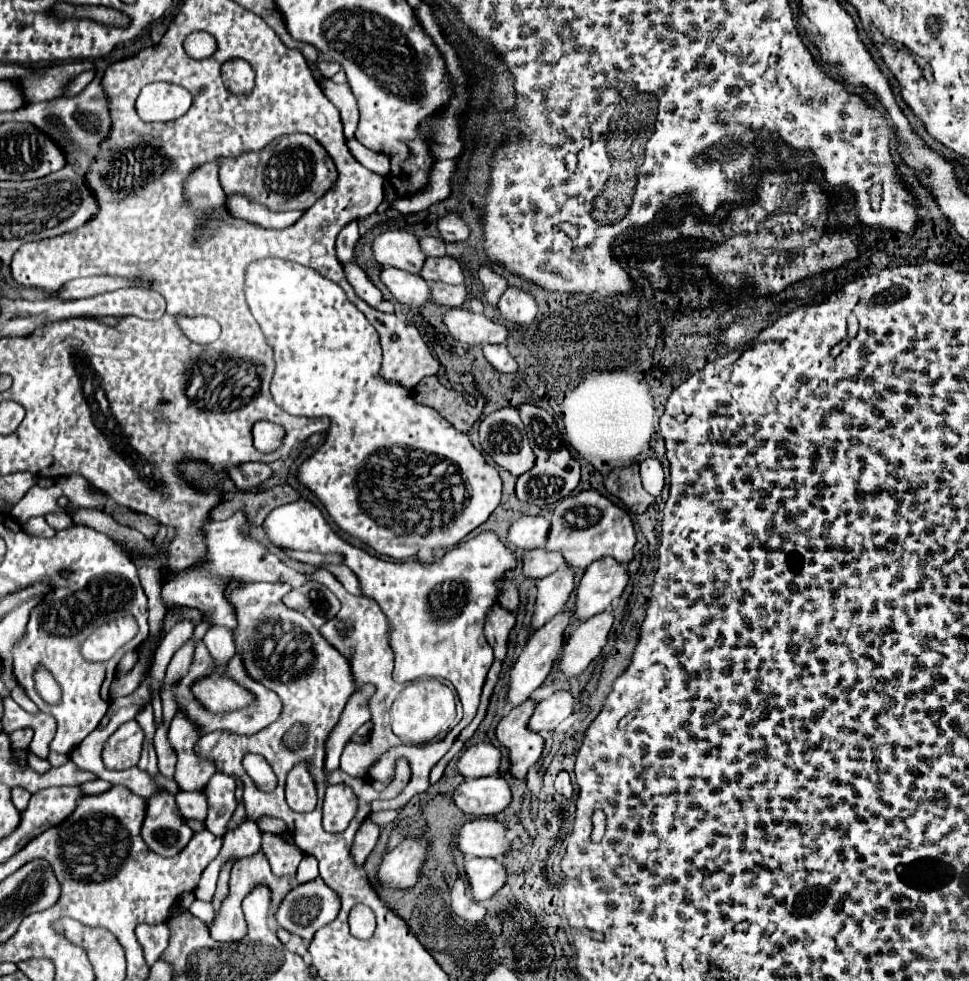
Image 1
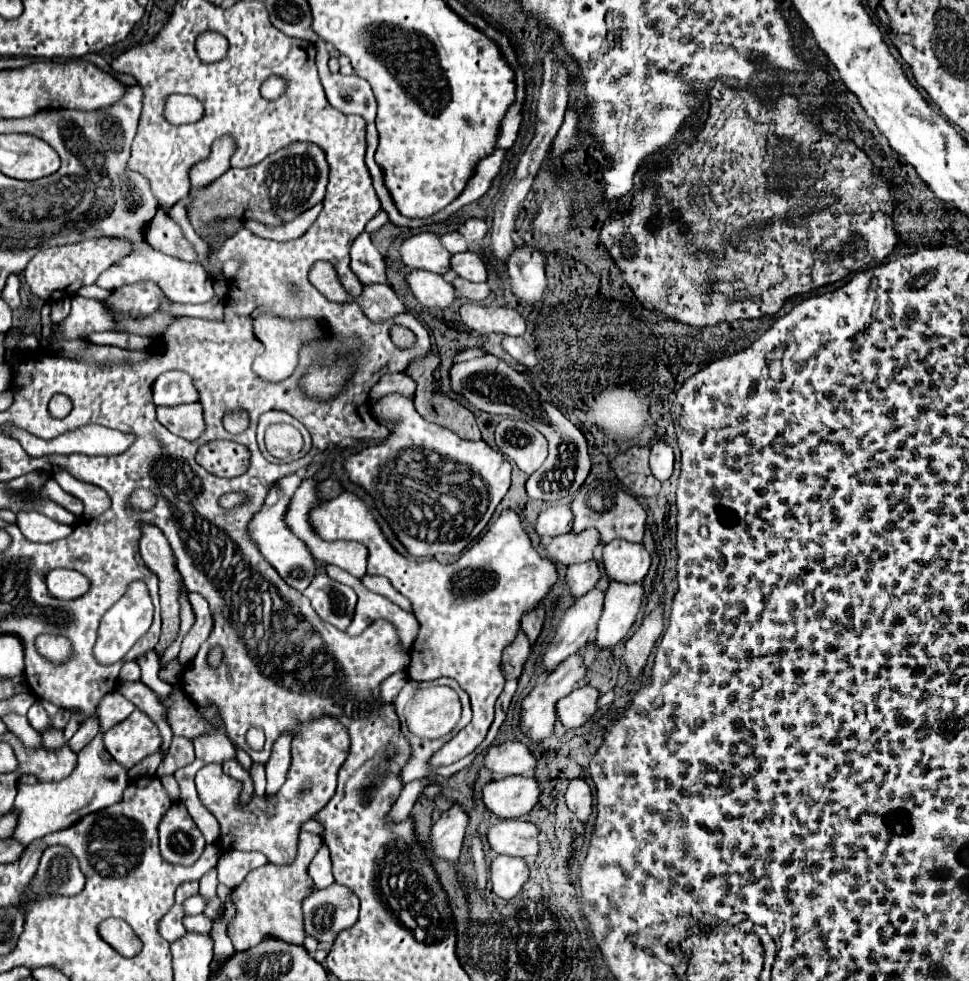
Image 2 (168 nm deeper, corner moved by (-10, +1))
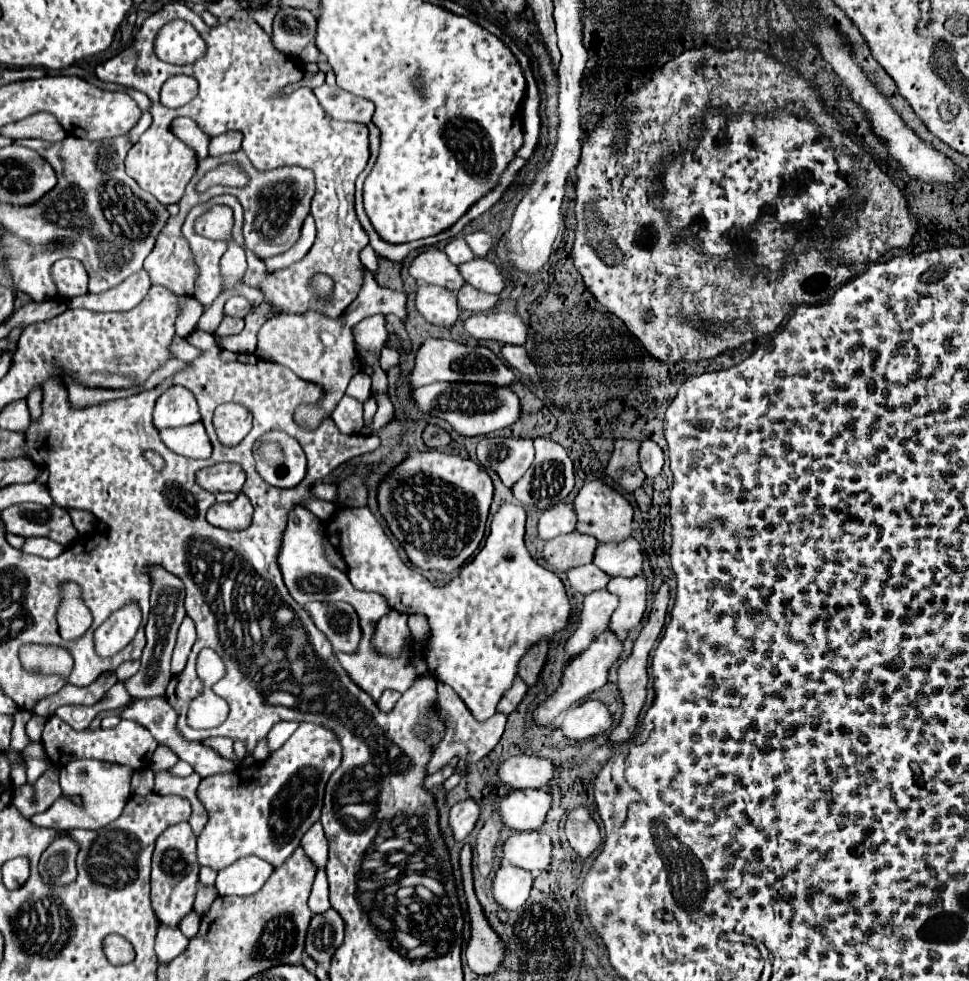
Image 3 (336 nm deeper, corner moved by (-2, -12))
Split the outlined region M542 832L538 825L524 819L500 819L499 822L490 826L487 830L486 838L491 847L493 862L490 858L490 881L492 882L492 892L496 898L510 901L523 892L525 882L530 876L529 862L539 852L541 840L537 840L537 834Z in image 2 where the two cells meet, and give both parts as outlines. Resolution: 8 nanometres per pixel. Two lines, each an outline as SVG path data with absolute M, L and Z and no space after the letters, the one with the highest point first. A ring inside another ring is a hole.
M500 819L499 822L490 826L486 838L493 855L509 855L531 861L539 852L541 840L537 840L537 834L542 832L538 825L524 819Z
M493 855L490 858L490 881L492 892L496 898L510 901L523 892L525 882L530 876L529 862L523 858L511 857L509 855Z

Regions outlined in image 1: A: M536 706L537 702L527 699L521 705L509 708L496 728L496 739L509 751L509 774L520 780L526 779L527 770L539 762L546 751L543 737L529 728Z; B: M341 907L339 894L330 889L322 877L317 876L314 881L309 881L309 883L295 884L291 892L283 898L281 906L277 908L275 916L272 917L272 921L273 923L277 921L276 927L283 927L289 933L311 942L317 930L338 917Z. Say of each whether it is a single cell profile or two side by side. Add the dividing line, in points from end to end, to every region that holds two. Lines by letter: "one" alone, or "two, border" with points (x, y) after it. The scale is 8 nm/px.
A: one
B: one

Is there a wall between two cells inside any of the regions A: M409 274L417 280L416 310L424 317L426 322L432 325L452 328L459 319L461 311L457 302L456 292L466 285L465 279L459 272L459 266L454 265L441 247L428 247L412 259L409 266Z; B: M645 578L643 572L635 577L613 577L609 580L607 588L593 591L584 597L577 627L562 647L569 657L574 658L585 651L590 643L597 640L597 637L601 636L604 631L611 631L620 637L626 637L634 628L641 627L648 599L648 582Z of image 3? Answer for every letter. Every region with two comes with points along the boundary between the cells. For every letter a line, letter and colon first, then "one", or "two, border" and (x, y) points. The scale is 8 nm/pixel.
A: two, border (419, 283), (437, 284), (455, 292)
B: two, border (605, 588), (618, 600), (610, 616), (608, 630)

